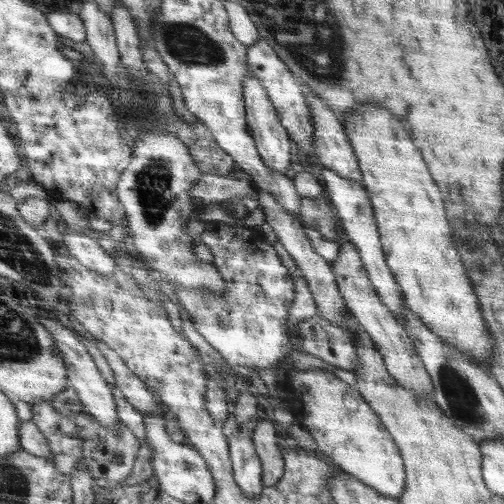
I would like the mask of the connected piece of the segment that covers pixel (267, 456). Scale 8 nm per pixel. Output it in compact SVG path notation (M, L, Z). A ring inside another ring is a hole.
M261 419L254 426L251 435L255 446L256 455L263 459L263 482L264 487L275 486L285 472L285 460L282 456L279 439L276 436L275 423Z

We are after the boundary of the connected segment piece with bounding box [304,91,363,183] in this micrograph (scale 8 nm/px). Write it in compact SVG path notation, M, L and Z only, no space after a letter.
M310 91L307 96L311 107L312 122L315 123L315 153L320 163L328 170L354 182L363 182L363 171L359 157L348 139L344 123L318 94Z

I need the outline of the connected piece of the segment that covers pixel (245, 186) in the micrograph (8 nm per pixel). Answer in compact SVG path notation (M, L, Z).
M205 173L202 180L192 188L195 206L201 209L212 202L222 204L223 201L238 197L243 199L250 196L252 200L258 200L257 186L252 178L241 174L234 177Z

